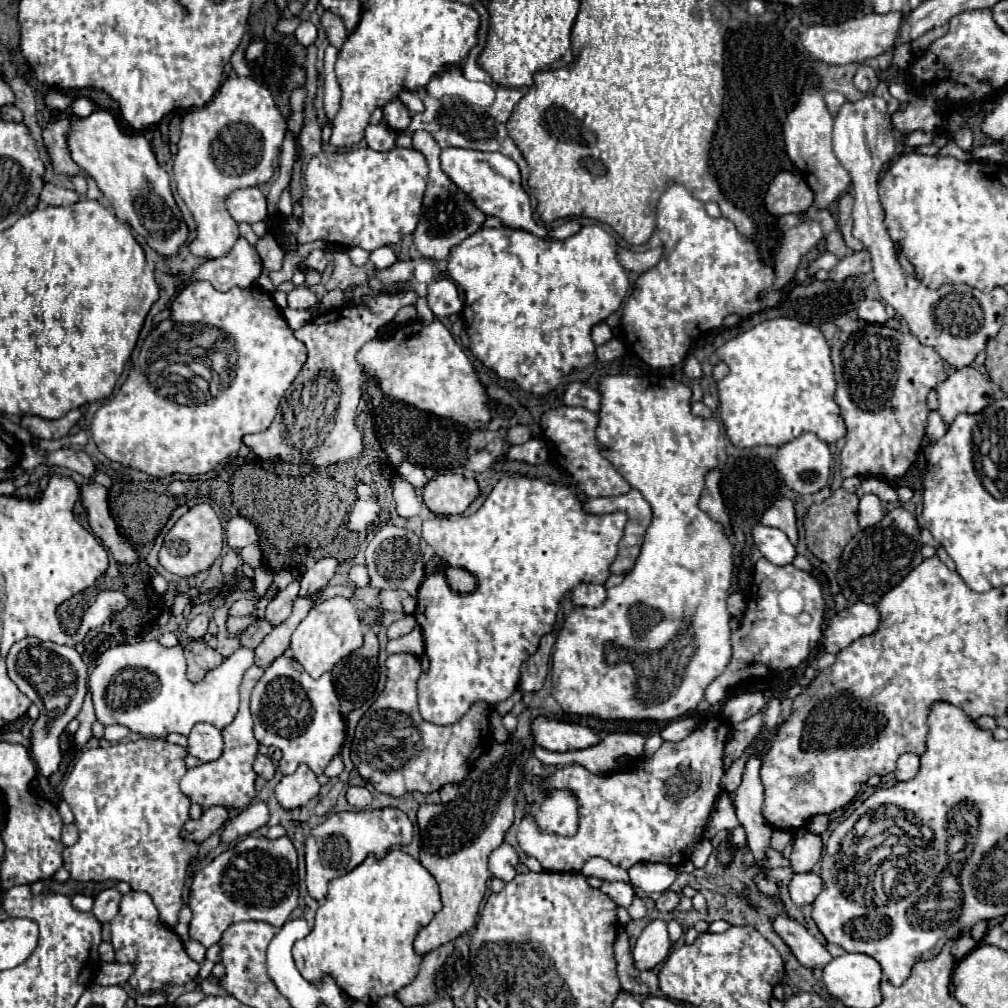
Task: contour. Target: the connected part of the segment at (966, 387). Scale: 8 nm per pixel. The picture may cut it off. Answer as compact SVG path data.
M974 367L954 371L946 381L936 387L938 413L950 425L960 413L978 413L994 401L990 381Z

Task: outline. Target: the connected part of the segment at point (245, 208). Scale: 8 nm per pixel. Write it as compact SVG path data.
M258 187L232 191L226 199L226 209L230 211L230 215L236 223L246 221L246 223L252 225L252 223L264 221L268 217L266 197L260 193Z

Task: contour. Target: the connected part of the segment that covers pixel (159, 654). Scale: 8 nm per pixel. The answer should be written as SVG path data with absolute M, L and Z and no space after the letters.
M140 641L118 645L100 655L88 679L88 689L94 701L96 719L102 725L120 723L144 737L164 739L170 733L188 735L196 723L212 723L226 727L240 703L240 683L248 667L254 665L254 651L240 647L222 665L210 669L200 683L186 679L186 659L182 645L164 647L158 641Z

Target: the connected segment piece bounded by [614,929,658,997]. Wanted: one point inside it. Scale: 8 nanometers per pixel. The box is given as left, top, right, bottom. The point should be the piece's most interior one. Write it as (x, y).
(645, 983)

